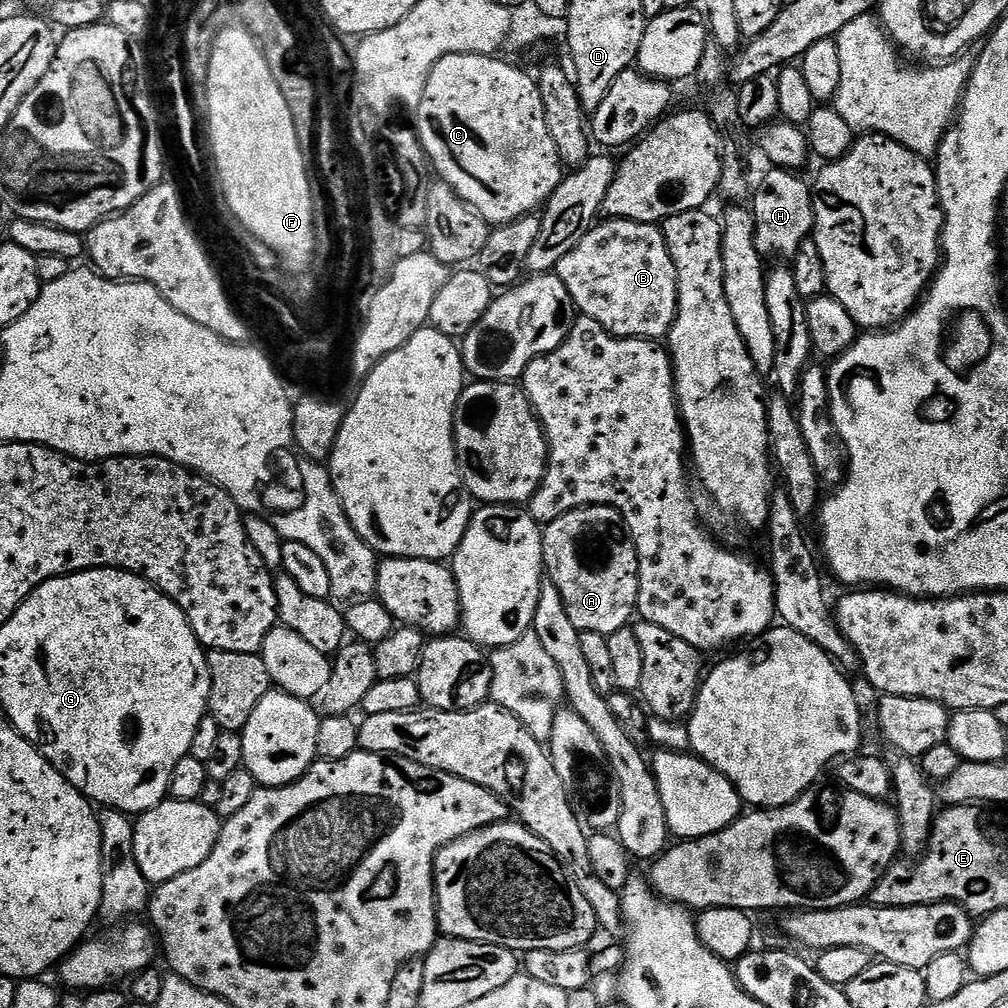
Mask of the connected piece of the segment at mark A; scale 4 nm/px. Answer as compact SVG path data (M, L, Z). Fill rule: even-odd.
M605 504L575 508L562 514L554 522L544 524L542 535L547 579L558 586L558 594L562 594L562 602L566 602L566 614L570 614L570 622L574 622L576 629L581 633L593 632L609 636L620 628L629 627L631 620L628 619L636 612L640 571L636 547L624 526L622 514Z

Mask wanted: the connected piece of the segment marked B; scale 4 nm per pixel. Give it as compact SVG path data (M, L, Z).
M608 218L603 222L597 223L588 229L588 232L578 242L578 246L574 246L574 250L570 250L570 254L566 254L566 258L562 258L562 262L558 262L558 266L554 269L554 274L564 283L566 290L570 290L570 298L576 304L577 309L583 315L594 318L594 322L598 322L602 328L611 332L612 335L629 340L663 341L676 320L676 303L678 302L676 267L670 258L670 250L666 246L666 238L664 237L663 231L657 225L639 224L633 220L613 220Z

